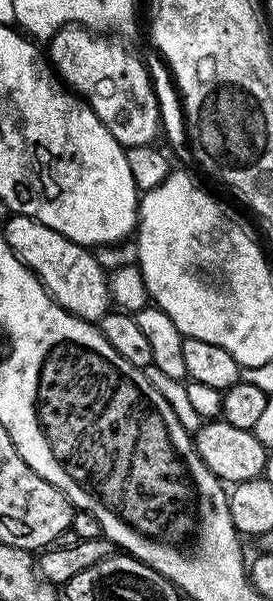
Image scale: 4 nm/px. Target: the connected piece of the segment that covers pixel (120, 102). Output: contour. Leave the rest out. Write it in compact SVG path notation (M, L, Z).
M67 26L58 31L55 36L50 37L48 60L62 83L90 105L96 118L100 118L100 122L108 126L112 138L116 138L116 142L120 142L123 148L153 145L158 140L156 139L158 136L158 96L154 93L154 84L150 81L150 76L146 73L146 68L137 54L129 52L118 40L121 39L92 32L89 28Z

